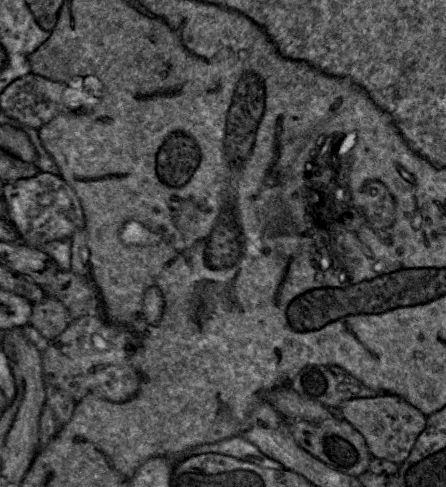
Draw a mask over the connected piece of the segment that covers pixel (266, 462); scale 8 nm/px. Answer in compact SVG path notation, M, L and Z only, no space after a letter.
M235 435L215 443L199 445L196 447L196 451L200 452L192 455L205 453L223 454L256 464L262 468L284 469L279 462L266 456L257 446L240 435Z

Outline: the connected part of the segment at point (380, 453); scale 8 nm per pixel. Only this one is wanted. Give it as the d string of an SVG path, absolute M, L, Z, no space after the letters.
M396 395L355 398L342 402L338 408L343 418L362 435L372 457L399 465L409 456L427 421L420 410Z

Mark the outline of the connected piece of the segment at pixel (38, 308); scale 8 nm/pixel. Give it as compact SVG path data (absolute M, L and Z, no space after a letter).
M50 296L32 304L29 325L49 341L58 337L71 321L69 311L63 303Z

